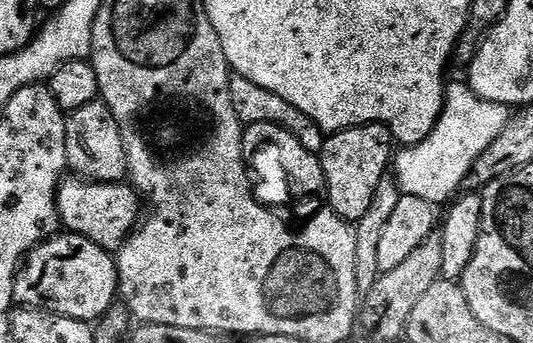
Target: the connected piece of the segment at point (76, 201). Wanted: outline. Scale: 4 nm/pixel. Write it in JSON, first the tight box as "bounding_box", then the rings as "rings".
{"bounding_box":[57,177,143,253],"rings":[[[69,177],[57,188],[57,212],[65,231],[74,231],[87,237],[87,241],[95,241],[103,250],[116,253],[138,226],[143,203],[128,182],[91,183]]]}

